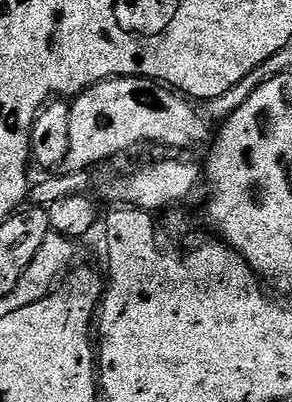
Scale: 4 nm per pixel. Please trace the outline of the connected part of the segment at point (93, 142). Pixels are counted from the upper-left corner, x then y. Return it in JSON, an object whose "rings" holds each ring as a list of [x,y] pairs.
{"rings":[[[107,78],[75,95],[70,105],[70,150],[63,165],[70,174],[91,171],[99,162],[124,154],[143,142],[184,150],[209,141],[209,119],[197,107],[195,110],[187,97],[152,78]]]}

